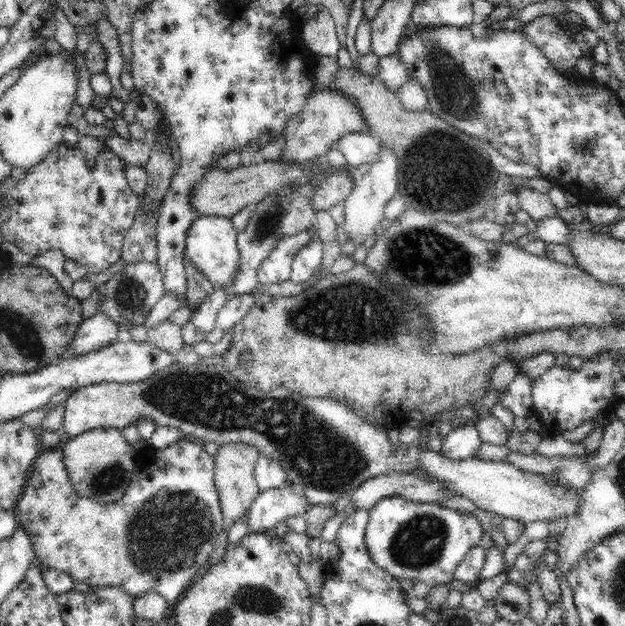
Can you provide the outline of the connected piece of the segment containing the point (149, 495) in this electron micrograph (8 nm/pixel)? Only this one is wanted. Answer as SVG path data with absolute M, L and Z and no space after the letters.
M184 438L173 442L173 444L167 446L165 450L149 450L153 455L151 464L147 464L143 470L136 469L127 490L125 490L125 494L123 494L123 498L117 500L117 502L103 504L92 498L83 498L75 492L75 489L72 488L70 484L69 475L66 473L64 454L61 450L43 449L34 460L31 471L29 472L29 478L16 504L17 510L19 510L18 524L30 534L30 542L32 542L36 564L53 568L59 572L65 572L69 574L75 582L85 582L89 584L89 586L117 586L133 597L156 592L171 604L173 604L173 602L178 602L189 586L194 582L197 570L203 568L203 566L207 566L207 560L209 560L209 556L211 556L211 552L213 552L213 548L215 548L215 544L217 544L217 538L219 538L219 534L221 534L224 528L219 491L217 491L215 481L213 480L213 476L215 476L215 457L205 451L203 444L191 442Z

